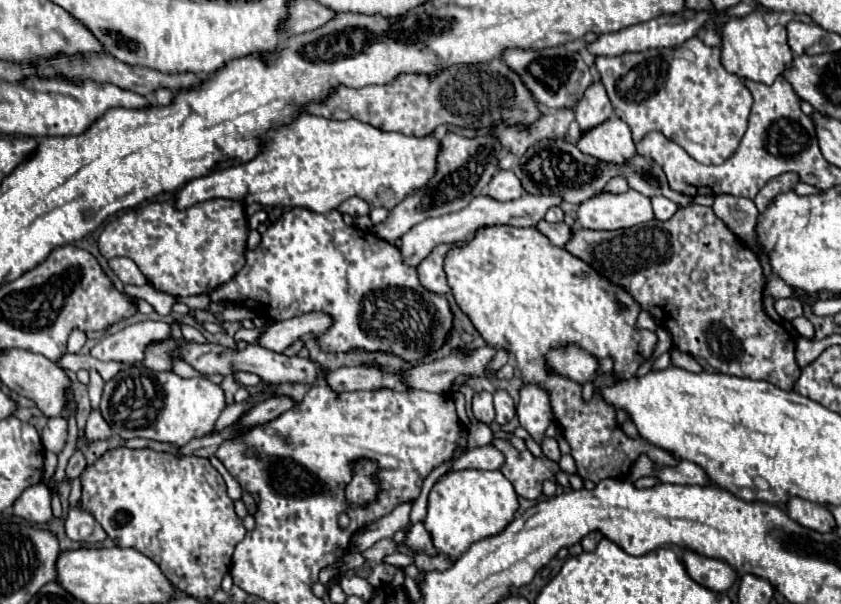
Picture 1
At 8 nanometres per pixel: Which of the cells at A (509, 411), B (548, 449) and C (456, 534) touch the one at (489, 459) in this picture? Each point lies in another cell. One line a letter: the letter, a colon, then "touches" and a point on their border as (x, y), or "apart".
A: apart
B: apart
C: touches (474, 468)

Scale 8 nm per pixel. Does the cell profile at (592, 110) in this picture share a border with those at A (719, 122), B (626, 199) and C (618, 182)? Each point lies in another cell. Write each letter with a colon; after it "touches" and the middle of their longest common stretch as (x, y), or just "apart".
A: touches (607, 96)
B: apart
C: apart

